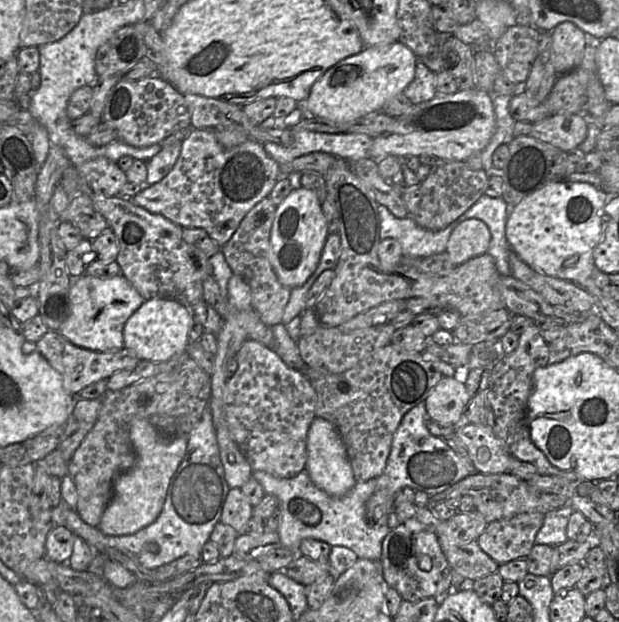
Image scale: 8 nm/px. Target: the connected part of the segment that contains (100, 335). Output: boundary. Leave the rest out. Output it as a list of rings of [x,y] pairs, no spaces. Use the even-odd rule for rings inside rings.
[[[83,274],[71,278],[70,313],[57,332],[72,344],[85,349],[97,352],[119,351],[124,348],[124,325],[144,301],[123,275],[98,278]]]

